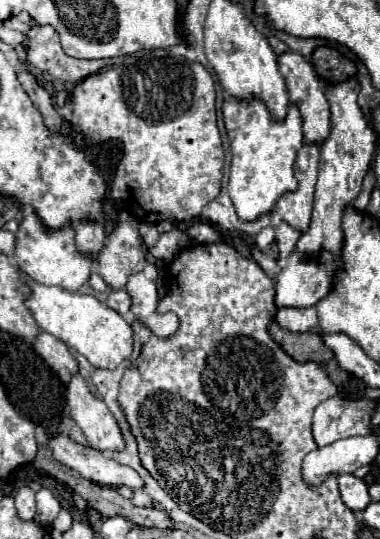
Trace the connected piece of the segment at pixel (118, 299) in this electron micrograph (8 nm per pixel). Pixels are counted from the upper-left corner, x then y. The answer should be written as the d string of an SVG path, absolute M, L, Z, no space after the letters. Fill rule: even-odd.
M120 289L120 291L112 291L110 295L108 295L108 307L110 309L114 309L114 311L118 311L120 315L128 315L128 311L130 311L130 295L124 291L124 289Z

